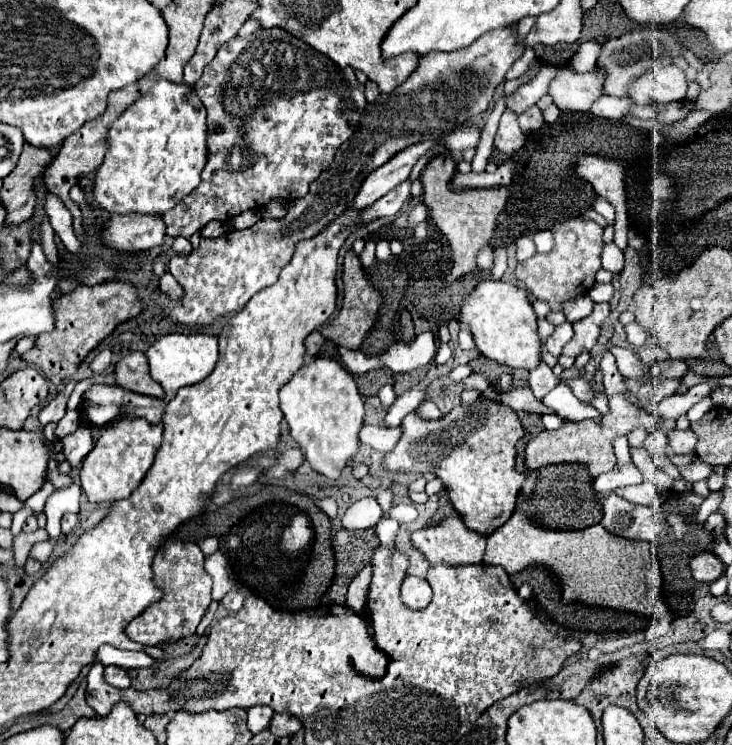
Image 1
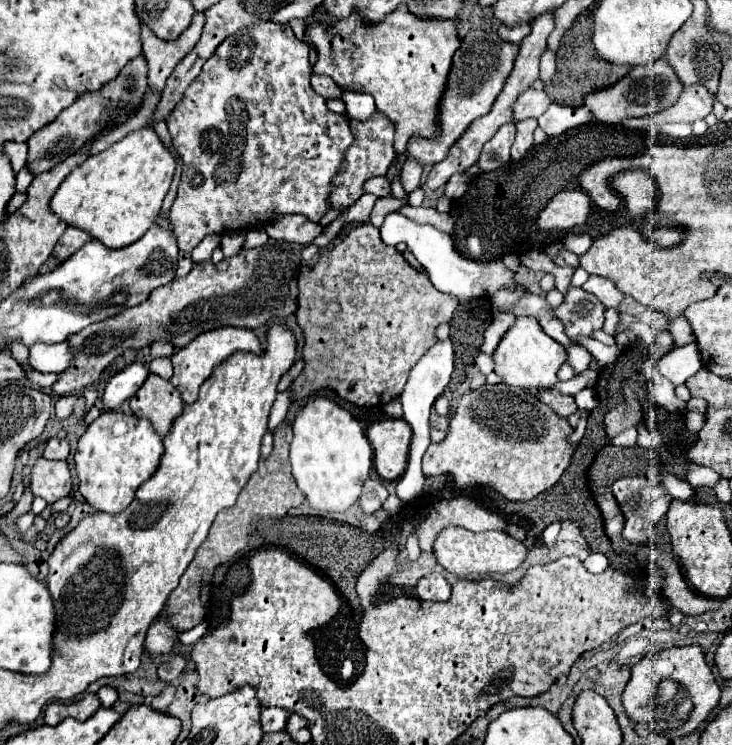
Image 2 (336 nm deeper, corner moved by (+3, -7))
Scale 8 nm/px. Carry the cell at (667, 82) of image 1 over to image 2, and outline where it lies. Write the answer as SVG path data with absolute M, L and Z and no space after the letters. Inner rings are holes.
M686 86L680 100L668 110L660 112L658 116L652 118L628 118L622 122L622 126L638 130L638 128L654 128L666 122L694 122L700 118L706 118L714 108L714 96L706 90L696 86Z

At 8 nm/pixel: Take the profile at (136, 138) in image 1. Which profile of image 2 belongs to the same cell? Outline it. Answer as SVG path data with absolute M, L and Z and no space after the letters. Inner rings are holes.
M142 128L76 166L58 186L50 208L60 222L88 232L106 248L124 248L156 222L174 170L174 156L162 146L154 128Z

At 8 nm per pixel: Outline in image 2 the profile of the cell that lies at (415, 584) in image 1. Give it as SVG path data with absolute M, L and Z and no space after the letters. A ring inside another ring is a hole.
M434 572L434 574L426 574L418 586L416 586L416 592L418 592L418 598L422 600L432 600L432 602L444 602L450 598L452 594L452 586L448 584L448 580Z

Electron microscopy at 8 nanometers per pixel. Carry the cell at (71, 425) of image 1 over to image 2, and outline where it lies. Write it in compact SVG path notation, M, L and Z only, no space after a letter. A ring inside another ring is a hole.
M50 438L44 448L46 460L66 460L70 454L70 442L68 438Z

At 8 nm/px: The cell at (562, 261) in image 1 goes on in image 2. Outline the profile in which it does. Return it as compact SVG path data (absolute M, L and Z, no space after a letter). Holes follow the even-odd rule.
M590 276L590 280L582 286L584 290L588 290L590 294L594 294L606 308L618 306L624 298L624 294L612 284L612 280L608 278L598 278L598 276Z

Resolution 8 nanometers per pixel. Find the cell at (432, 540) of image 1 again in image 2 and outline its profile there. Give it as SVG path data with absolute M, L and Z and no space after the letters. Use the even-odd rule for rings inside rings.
M466 494L440 500L434 504L428 516L414 526L414 534L418 536L422 552L430 552L440 530L448 526L462 526L466 530L506 530L506 520L498 512L484 508L476 498Z

